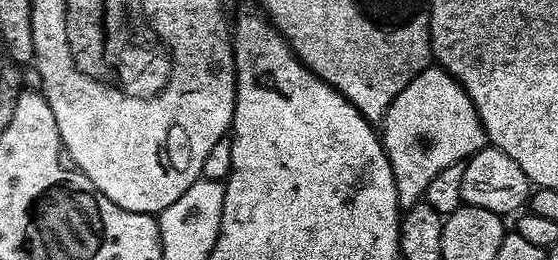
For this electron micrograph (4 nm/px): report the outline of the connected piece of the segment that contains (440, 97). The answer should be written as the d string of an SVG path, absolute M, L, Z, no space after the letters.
M428 66L423 72L418 72L407 83L405 90L401 90L397 98L393 98L389 110L381 121L381 139L385 154L389 158L390 171L395 179L395 198L403 210L424 199L430 180L436 174L441 174L445 166L464 163L467 157L477 154L489 144L485 130L481 126L481 118L469 94L447 71L438 66Z

